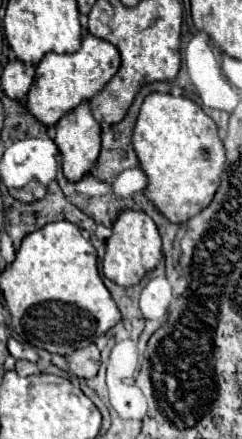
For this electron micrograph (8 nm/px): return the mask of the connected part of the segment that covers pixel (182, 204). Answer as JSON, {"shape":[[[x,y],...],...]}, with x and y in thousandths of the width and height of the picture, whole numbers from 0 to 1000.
{"shape":[[[620,212],[579,244],[545,330],[612,403],[603,449],[711,508],[769,503],[884,453],[934,371],[926,330],[901,312],[893,280],[793,226]]]}

